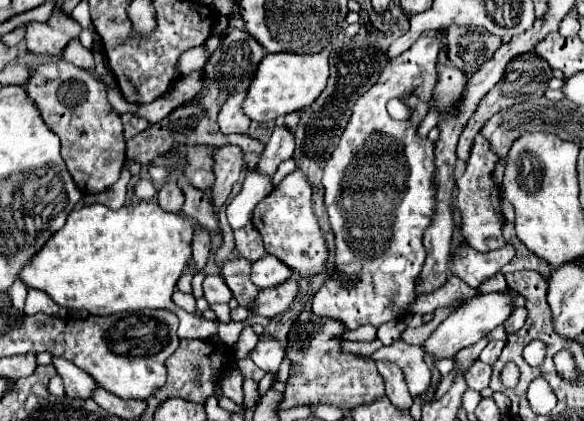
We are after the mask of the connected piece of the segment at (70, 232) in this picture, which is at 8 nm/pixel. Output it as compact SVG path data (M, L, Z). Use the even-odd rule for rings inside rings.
M141 201L137 205L125 205L117 211L105 205L87 205L81 209L73 209L69 213L67 223L59 229L47 245L37 253L31 265L21 271L21 281L27 287L41 289L53 297L55 303L67 309L87 311L91 315L113 315L123 311L141 311L141 309L169 309L179 319L177 335L180 339L207 339L211 334L219 336L226 344L236 344L241 331L246 326L261 324L266 327L271 319L258 315L250 315L243 322L229 324L205 320L200 315L192 315L179 309L173 303L175 285L189 265L191 259L191 241L193 241L193 227L187 219L163 211L153 201Z

